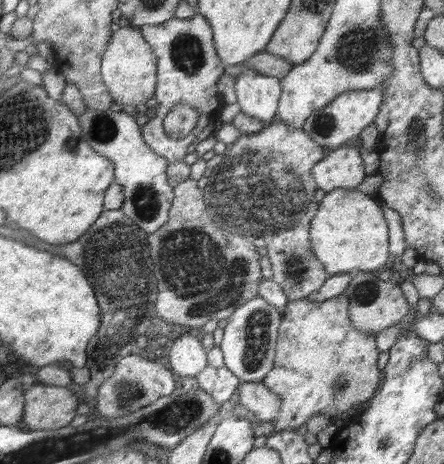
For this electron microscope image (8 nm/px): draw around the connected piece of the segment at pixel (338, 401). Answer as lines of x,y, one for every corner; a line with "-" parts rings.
343,294
333,300
315,302
307,298
289,301
282,312
283,330
278,330
279,362
274,362
269,374
262,383
281,399
278,415
271,422
276,432
296,430
305,426
315,414
337,417
355,404
365,403
379,386
381,370
377,368
377,338
375,335
358,331
350,319
350,302

